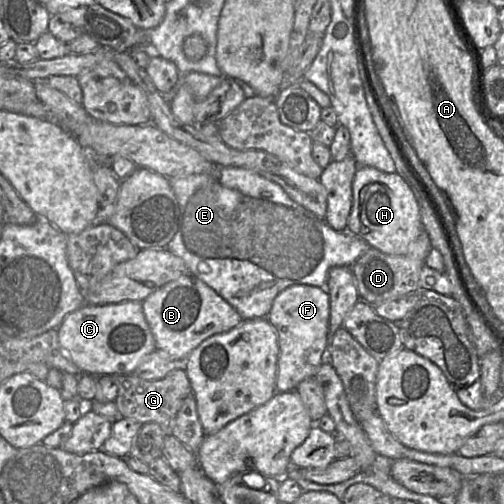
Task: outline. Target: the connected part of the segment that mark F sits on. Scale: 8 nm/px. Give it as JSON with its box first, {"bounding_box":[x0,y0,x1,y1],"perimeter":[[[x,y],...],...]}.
{"bounding_box":[268,284,330,392],"perimeter":[[[298,284],[275,298],[268,314],[269,322],[277,331],[280,354],[276,380],[277,392],[295,390],[305,379],[315,377],[323,364],[323,352],[329,344],[330,297],[326,289]]]}

